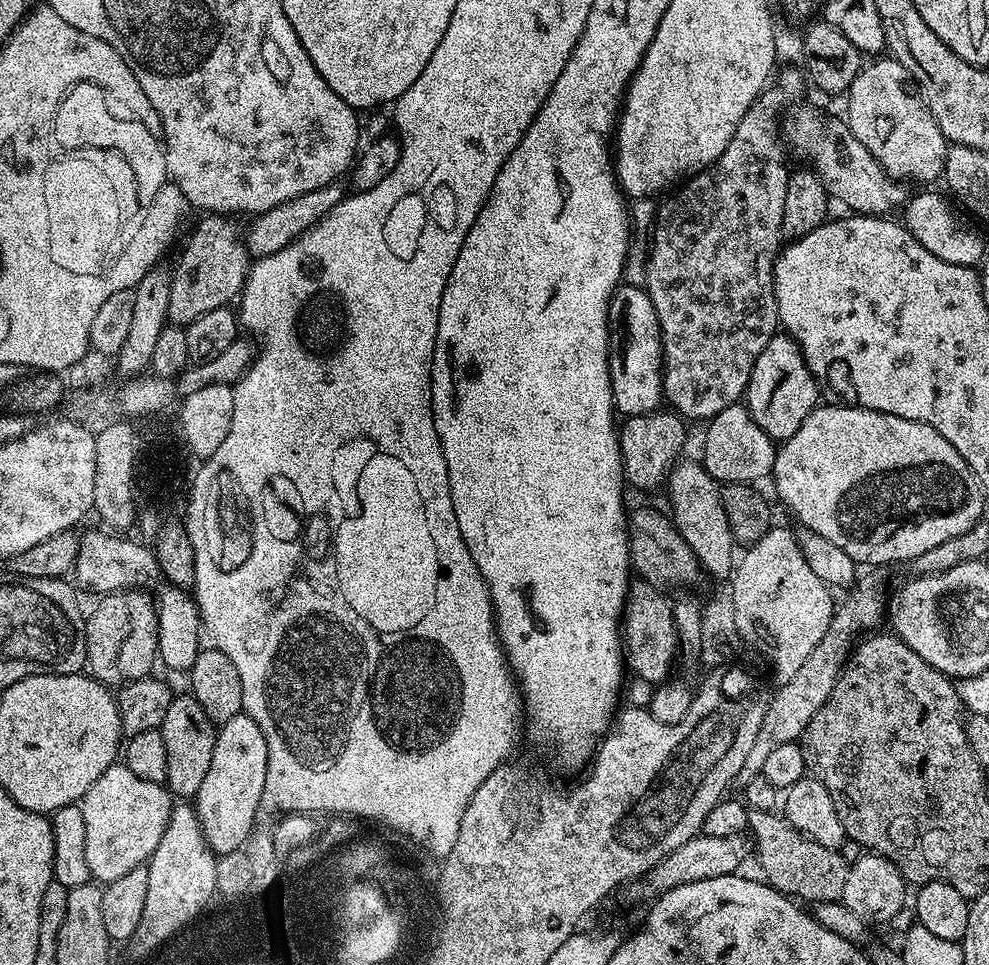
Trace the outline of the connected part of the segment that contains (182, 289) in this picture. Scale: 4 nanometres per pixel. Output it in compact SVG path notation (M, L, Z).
M204 214L199 218L180 261L172 268L168 318L181 326L202 318L206 310L231 305L244 289L250 267L248 246L242 239L242 228L232 221L235 219L224 214Z

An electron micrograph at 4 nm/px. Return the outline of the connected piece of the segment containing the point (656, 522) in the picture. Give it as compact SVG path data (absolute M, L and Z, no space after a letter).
M636 508L627 513L628 525L628 559L631 567L640 575L639 579L650 588L669 590L668 588L684 588L702 576L700 563L696 555L686 546L686 542L678 534L676 525L667 515L664 516L656 508Z

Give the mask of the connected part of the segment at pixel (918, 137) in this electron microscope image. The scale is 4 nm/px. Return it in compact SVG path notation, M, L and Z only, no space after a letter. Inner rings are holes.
M884 58L873 59L876 60L873 64L865 63L847 90L847 126L893 180L939 181L944 174L949 142L938 130L938 122L934 122L906 66L891 58L880 59Z

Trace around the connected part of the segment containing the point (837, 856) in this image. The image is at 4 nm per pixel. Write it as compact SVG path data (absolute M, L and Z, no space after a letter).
M749 811L748 828L754 841L754 860L756 856L764 871L763 879L772 887L800 902L812 900L813 905L843 897L850 864L844 860L840 850L827 848L822 846L822 842L811 840L776 812Z

